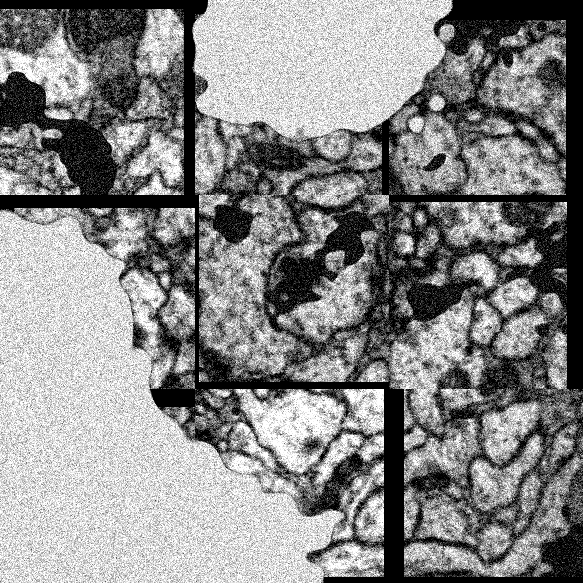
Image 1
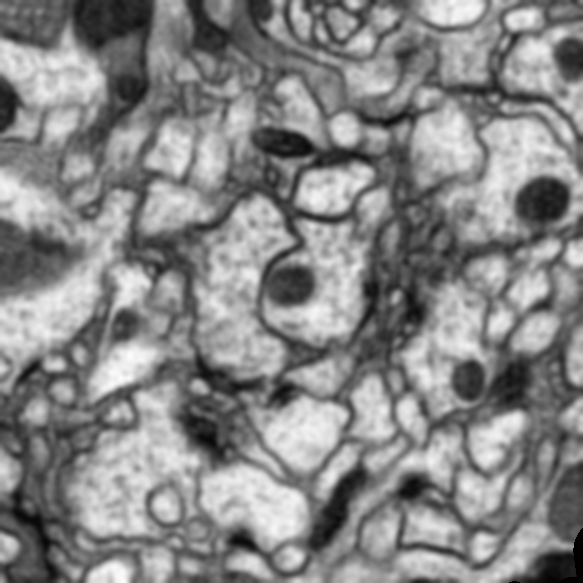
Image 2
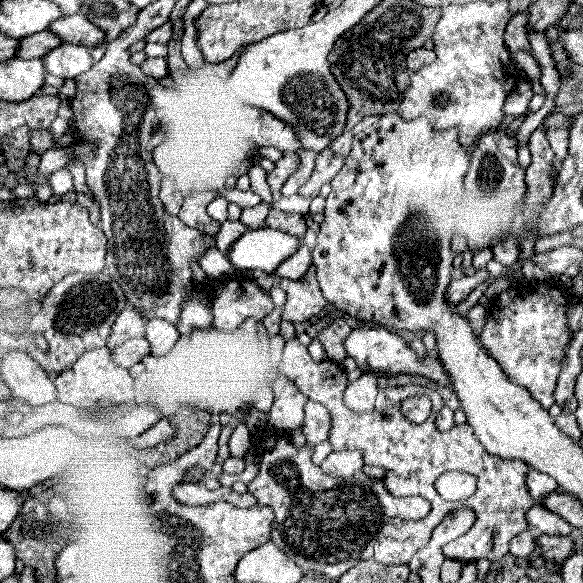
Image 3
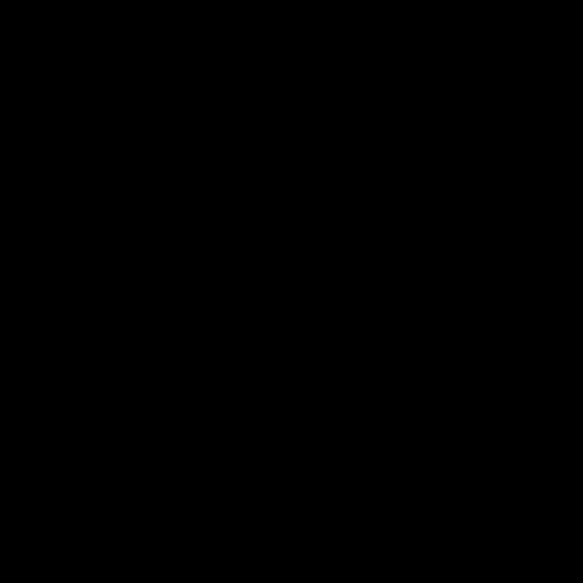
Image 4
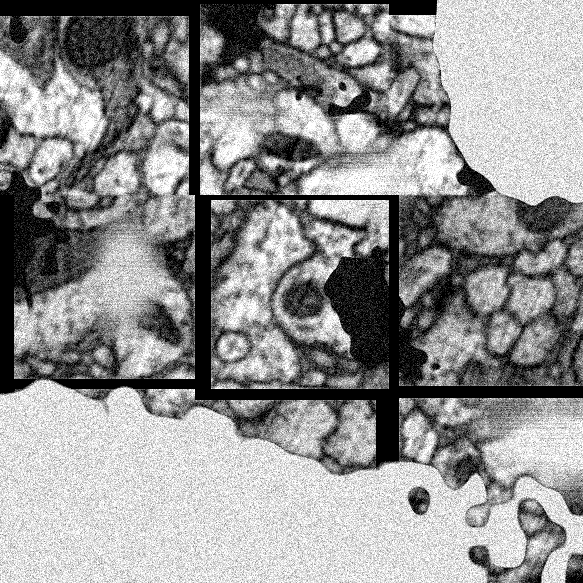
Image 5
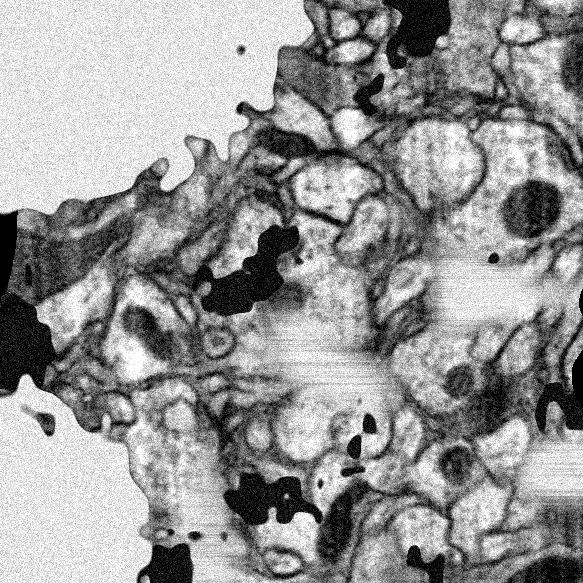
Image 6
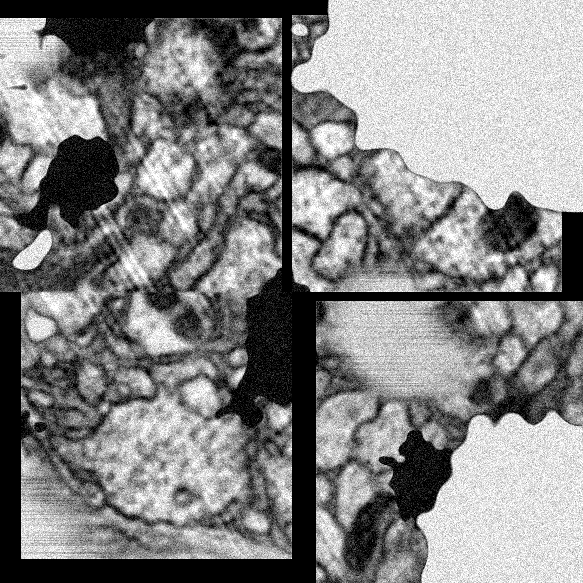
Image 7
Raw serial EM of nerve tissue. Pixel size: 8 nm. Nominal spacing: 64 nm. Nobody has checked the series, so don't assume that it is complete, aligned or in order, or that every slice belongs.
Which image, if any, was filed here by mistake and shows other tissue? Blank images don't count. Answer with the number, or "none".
3

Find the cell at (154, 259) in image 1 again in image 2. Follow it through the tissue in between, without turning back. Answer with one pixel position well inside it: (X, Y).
(150, 256)

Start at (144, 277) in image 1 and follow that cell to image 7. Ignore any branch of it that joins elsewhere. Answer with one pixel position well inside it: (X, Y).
(168, 315)

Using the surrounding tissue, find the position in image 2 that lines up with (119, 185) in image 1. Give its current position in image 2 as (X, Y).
(130, 177)

